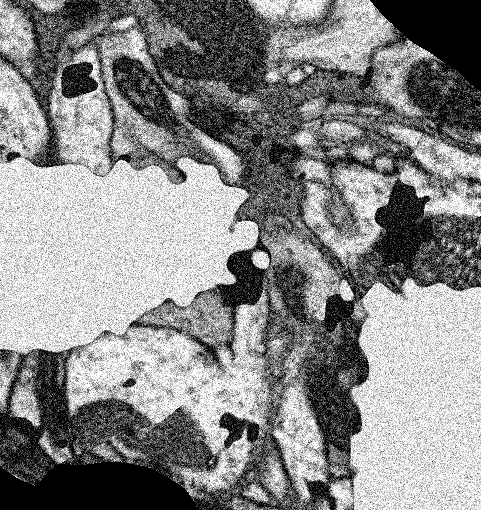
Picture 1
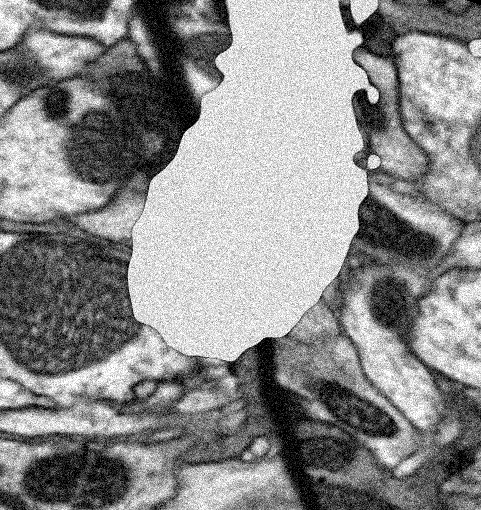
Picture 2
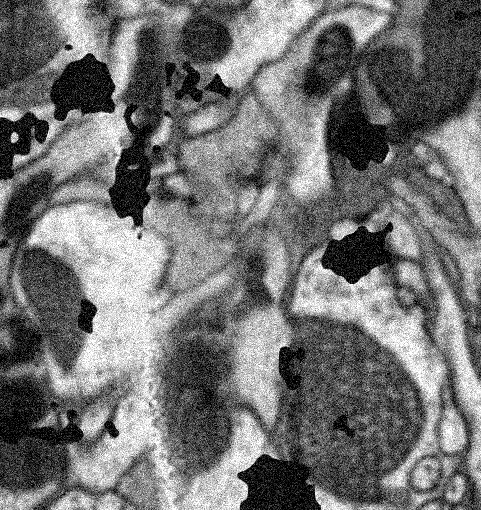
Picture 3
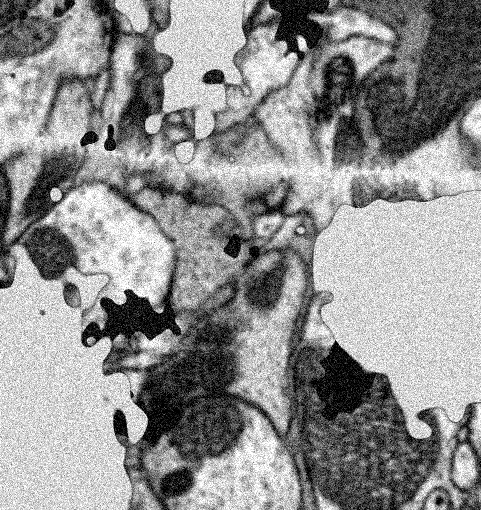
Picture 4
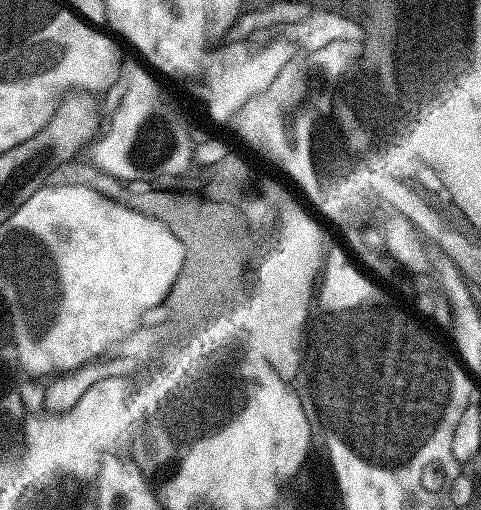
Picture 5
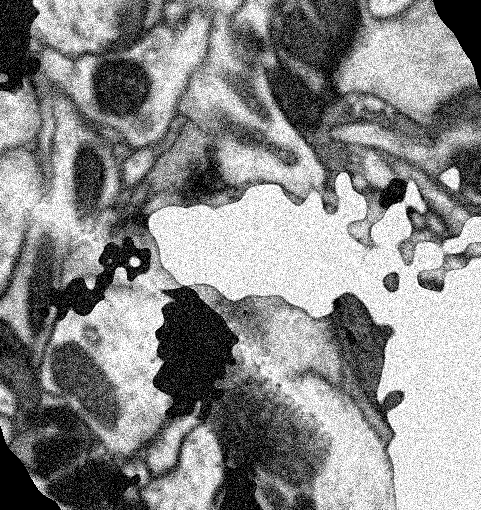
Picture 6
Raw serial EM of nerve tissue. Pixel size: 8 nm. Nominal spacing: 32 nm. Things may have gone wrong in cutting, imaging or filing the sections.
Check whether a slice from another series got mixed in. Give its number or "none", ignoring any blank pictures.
none

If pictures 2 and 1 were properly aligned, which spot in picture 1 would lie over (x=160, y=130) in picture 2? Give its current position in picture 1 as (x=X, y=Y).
(x=335, y=386)

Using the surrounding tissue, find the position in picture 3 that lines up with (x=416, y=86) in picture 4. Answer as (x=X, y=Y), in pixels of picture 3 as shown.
(x=423, y=52)

